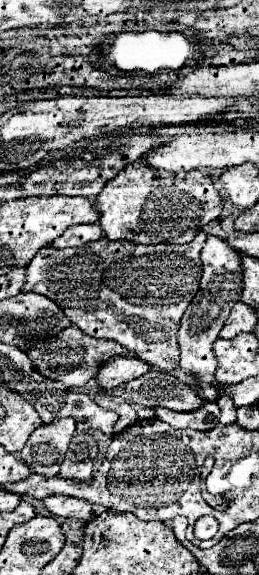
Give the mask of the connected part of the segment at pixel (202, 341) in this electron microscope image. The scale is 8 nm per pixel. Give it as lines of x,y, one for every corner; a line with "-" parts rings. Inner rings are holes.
208,235
204,249
202,249
202,279
200,279
200,289
194,297
194,301
188,305
184,317
182,317
182,325
178,331
178,341
180,341
180,361
178,365
182,369
186,369
188,373
194,373
198,383
198,395
206,401
216,401
218,399
218,391
212,387
212,377
216,373
218,361
214,357
212,351
212,343
214,339
218,339
220,329
224,327
234,301
228,299
240,299
242,293
242,265
240,265
240,257
236,255
236,251
232,251
228,247
226,241
222,241
216,235

